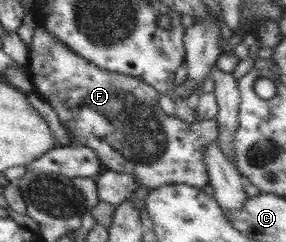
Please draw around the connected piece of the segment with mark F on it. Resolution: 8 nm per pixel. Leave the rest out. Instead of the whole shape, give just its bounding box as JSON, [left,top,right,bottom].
[26,25,218,191]

